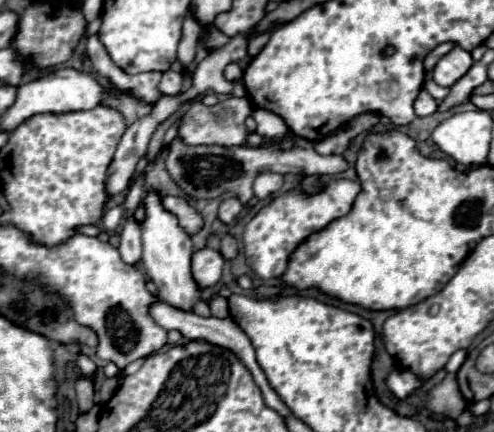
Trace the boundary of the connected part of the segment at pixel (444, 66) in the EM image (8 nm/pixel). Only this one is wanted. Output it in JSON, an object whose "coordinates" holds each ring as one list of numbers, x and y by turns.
{"coordinates":[[453,47,445,57,439,59,439,63,433,69,433,81,441,87,451,87,459,77,467,73,467,69,473,65,473,59,467,51,461,47]]}

